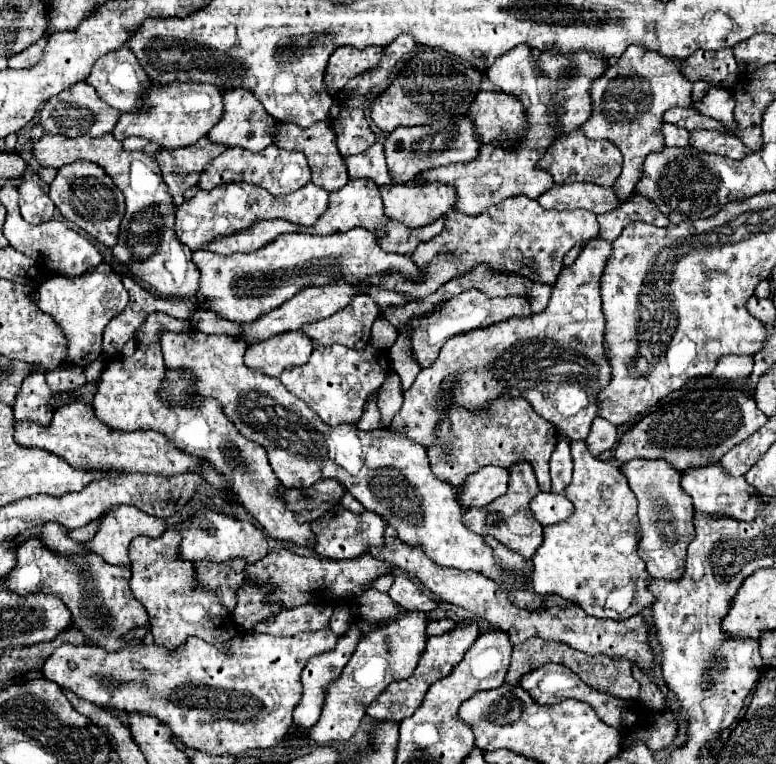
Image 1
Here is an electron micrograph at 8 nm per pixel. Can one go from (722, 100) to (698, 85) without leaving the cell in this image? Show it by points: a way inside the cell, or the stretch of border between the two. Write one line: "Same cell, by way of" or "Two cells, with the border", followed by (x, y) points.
Two cells, with the border (694, 106), (695, 104), (701, 103), (701, 100), (705, 97), (705, 94), (714, 85)

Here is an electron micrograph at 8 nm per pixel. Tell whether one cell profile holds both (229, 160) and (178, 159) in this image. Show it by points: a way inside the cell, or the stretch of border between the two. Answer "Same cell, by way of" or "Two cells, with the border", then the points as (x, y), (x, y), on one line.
Two cells, with the border (195, 190), (199, 176), (201, 172), (205, 171), (206, 165), (213, 158), (222, 154), (228, 147)

